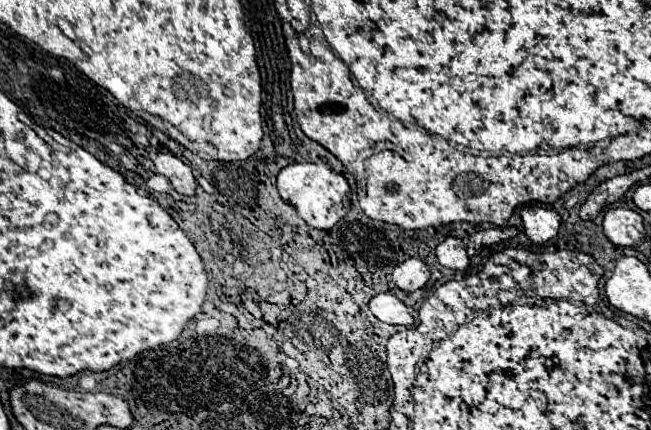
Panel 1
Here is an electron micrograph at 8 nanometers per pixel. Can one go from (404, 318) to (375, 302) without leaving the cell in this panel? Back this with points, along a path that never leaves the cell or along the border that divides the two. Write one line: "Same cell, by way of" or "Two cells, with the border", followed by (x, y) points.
Same cell, by way of (390, 311)

